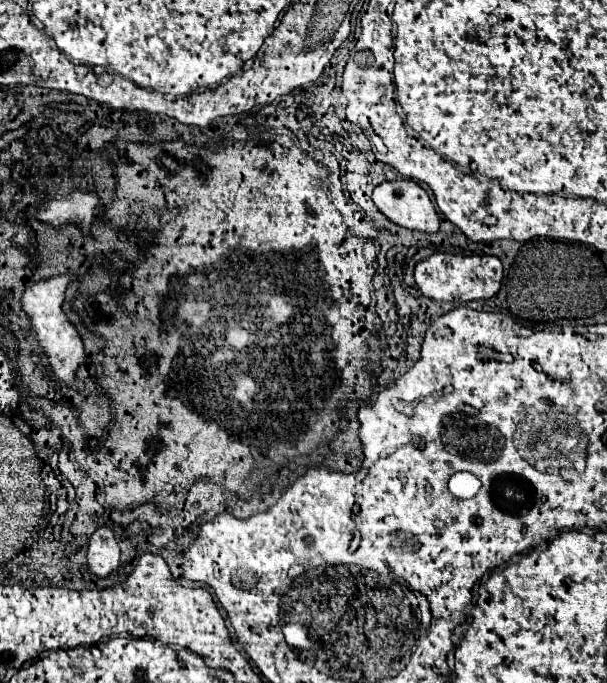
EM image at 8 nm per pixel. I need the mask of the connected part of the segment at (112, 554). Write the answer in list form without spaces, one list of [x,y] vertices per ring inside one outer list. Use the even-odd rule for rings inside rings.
[[[97,528],[87,548],[89,568],[97,576],[107,576],[119,566],[119,546],[111,528]]]

